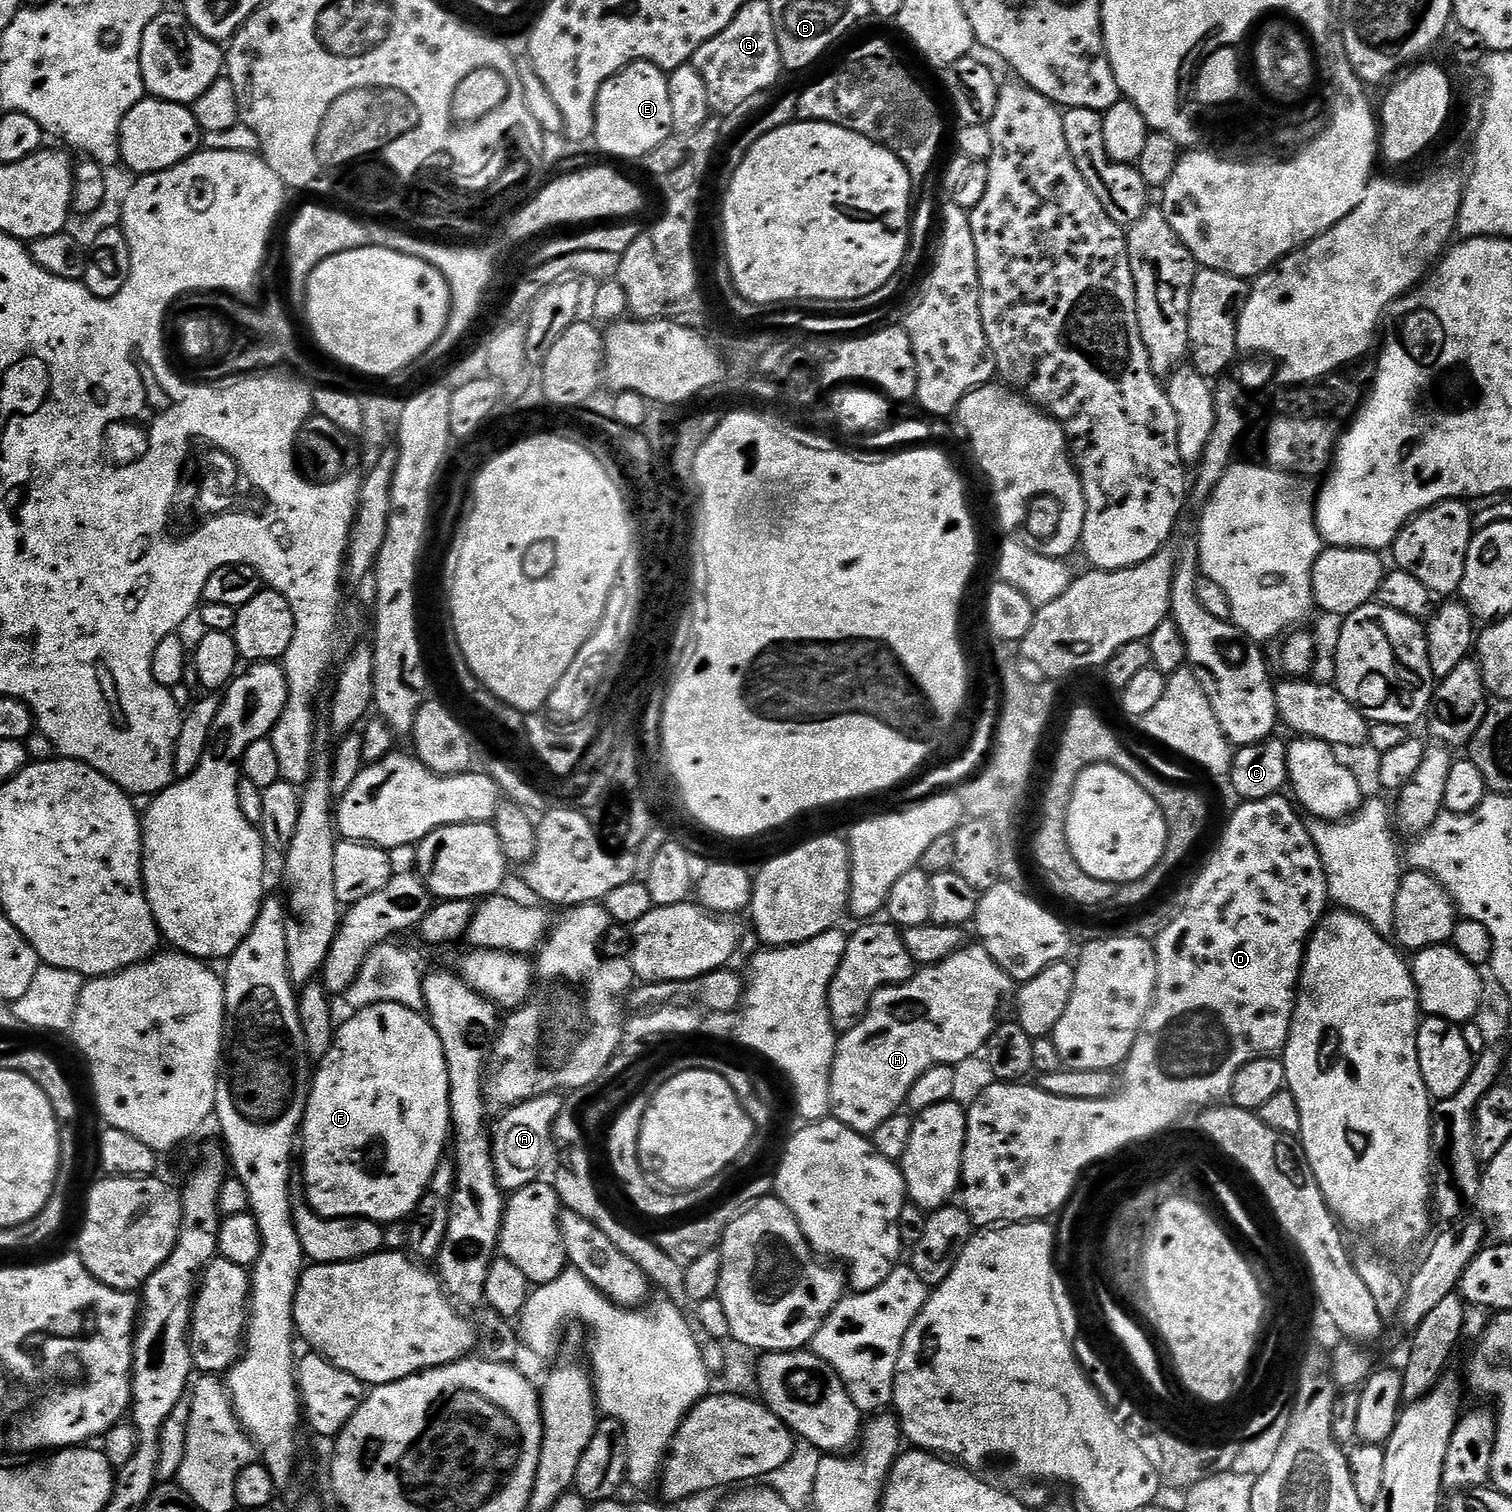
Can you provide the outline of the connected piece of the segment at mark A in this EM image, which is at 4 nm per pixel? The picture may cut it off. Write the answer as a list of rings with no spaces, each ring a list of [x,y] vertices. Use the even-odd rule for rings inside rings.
[[[560,1094],[539,1096],[533,1100],[524,1100],[520,1104],[513,1104],[500,1120],[496,1132],[491,1137],[492,1165],[496,1168],[496,1180],[505,1193],[517,1192],[528,1184],[535,1184],[548,1167],[553,1167],[557,1159],[557,1142],[553,1132],[555,1122],[561,1112],[565,1110],[565,1097]]]

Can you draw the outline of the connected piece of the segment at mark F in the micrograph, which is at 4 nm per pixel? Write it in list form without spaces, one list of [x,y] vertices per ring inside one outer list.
[[[386,1002],[385,1004],[375,1004],[369,1008],[362,1008],[351,1013],[353,1016],[348,1021],[341,1023],[336,1029],[336,1041],[332,1043],[332,1048],[326,1054],[326,1058],[319,1061],[318,1067],[315,1069],[310,1091],[308,1093],[308,1108],[304,1112],[304,1123],[302,1125],[302,1152],[304,1148],[304,1192],[306,1202],[320,1216],[325,1216],[333,1220],[334,1218],[342,1218],[343,1216],[361,1216],[367,1220],[376,1220],[379,1224],[389,1225],[393,1222],[403,1221],[405,1218],[411,1217],[413,1213],[420,1207],[420,1201],[424,1199],[429,1191],[432,1183],[432,1175],[436,1173],[436,1167],[445,1159],[444,1143],[449,1143],[450,1129],[452,1128],[452,1103],[450,1102],[450,1074],[448,1073],[448,1063],[446,1062],[446,1054],[442,1046],[442,1038],[438,1038],[438,1034],[434,1030],[431,1020],[423,1011],[415,1008],[407,1008],[406,1006],[398,1006],[394,1002]]]

